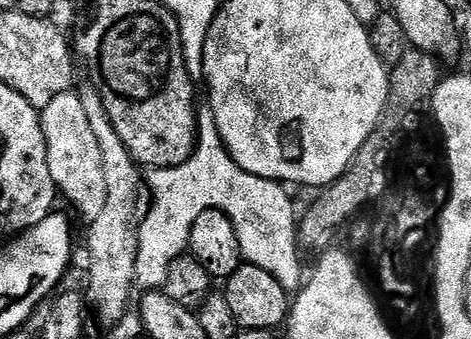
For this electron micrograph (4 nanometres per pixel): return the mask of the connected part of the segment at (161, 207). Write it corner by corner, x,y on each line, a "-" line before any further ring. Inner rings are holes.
203,106
198,109
197,141
194,154
179,167
148,169
144,175
144,183
150,196
152,194
154,202
151,210
148,209
144,220
139,225
137,262
134,266
134,284
130,290
127,314
140,314
143,295
164,283
169,266
188,249
193,223
205,210
217,209
230,218
234,229
237,230
237,238
246,263
255,264
261,270
280,278
286,277
286,272
298,270
301,249
297,243
297,216
295,220
295,208
291,205
290,194
287,193
290,191
280,181
263,179
237,166
234,158
229,155
224,146
210,107

